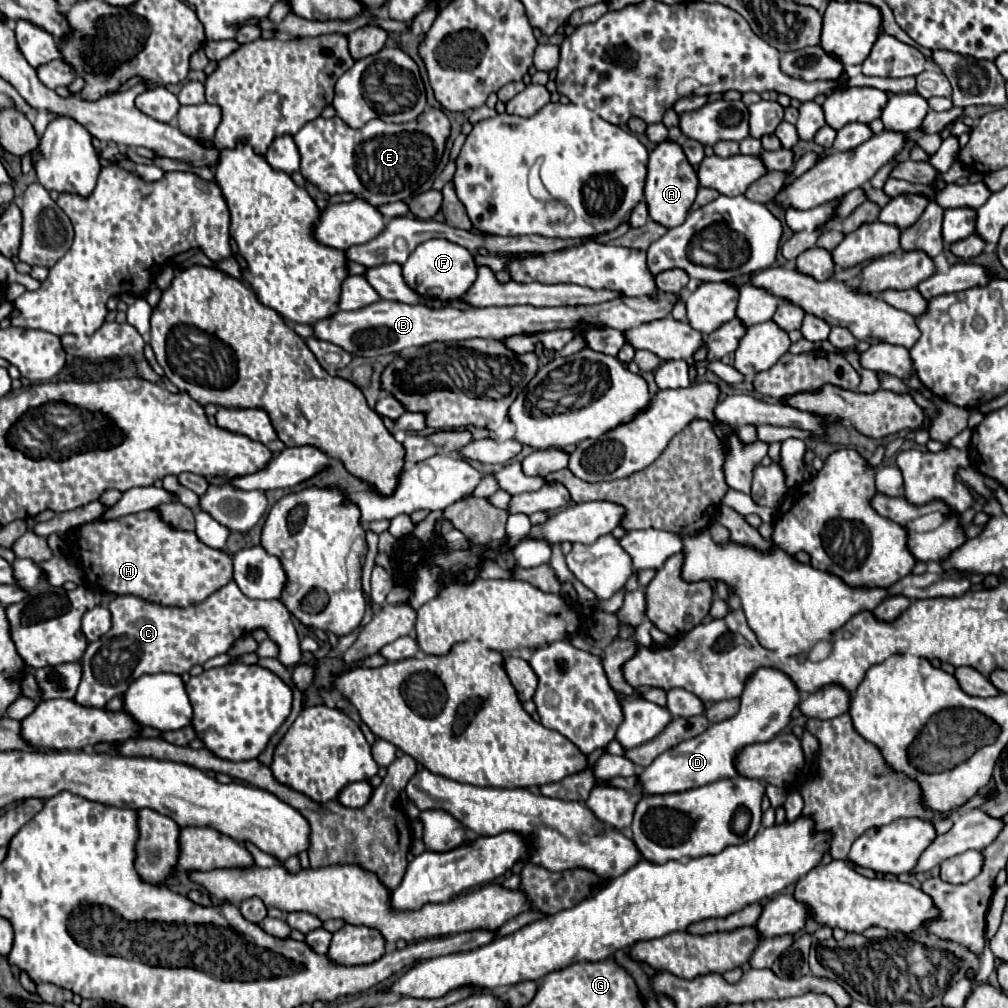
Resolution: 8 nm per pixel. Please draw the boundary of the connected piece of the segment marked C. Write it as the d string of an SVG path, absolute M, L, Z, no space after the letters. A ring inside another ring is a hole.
M233 579L207 599L189 607L167 607L137 595L121 595L109 603L109 609L113 615L111 631L95 643L89 643L81 657L83 677L73 701L83 707L105 707L109 699L121 695L143 673L189 673L193 665L203 665L207 659L227 653L239 637L253 629L263 629L277 643L277 659L283 667L291 669L303 659L285 605L279 599L249 599Z

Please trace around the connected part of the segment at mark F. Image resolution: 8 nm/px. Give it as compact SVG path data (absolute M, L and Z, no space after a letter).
M427 239L403 263L403 277L405 283L421 295L427 295L427 289L437 287L443 291L443 301L455 301L455 297L461 297L471 287L471 281L475 281L477 267L473 255L465 247L447 239Z

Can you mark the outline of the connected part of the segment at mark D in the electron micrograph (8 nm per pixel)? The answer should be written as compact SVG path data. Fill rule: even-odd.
M773 667L757 669L747 677L743 685L743 693L739 697L741 709L735 717L715 723L699 737L687 739L675 749L669 749L667 753L659 755L649 767L635 775L637 787L641 789L641 793L663 795L681 793L717 779L735 777L735 753L739 753L743 745L771 741L777 733L781 733L791 723L791 711L797 707L799 699L799 691L789 675Z

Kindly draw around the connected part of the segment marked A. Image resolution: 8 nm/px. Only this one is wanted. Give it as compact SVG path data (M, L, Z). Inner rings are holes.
M671 141L659 143L657 149L653 153L649 153L649 175L647 175L647 183L645 183L645 203L649 209L649 217L655 223L659 223L667 229L681 225L695 201L697 187L699 187L699 179L695 177L693 167L689 165L687 157L683 157L683 149L679 149L677 143L671 143Z

